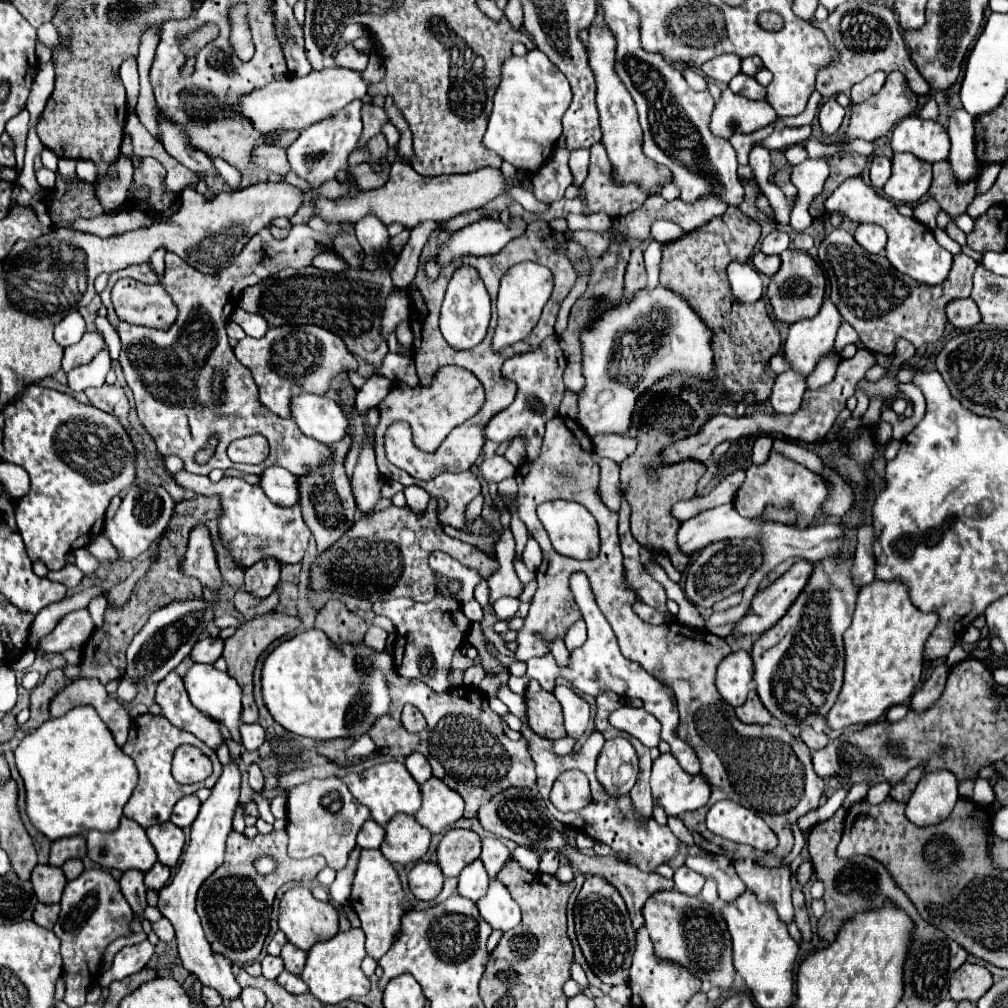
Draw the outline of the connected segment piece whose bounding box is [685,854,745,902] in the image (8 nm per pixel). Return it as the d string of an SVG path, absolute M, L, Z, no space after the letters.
M687 856L685 864L699 872L705 878L713 878L719 888L721 902L735 900L741 892L745 892L745 884L739 880L733 862L727 860L727 856Z

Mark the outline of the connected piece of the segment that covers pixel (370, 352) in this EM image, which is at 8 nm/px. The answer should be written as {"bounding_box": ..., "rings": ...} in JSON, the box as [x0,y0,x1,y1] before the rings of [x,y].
{"bounding_box":[239,266,397,370],"rings":[[[313,266],[305,268],[287,268],[281,270],[267,280],[249,286],[243,290],[239,298],[239,306],[245,312],[253,312],[263,316],[269,326],[281,326],[281,324],[315,324],[323,326],[347,344],[349,352],[355,356],[361,356],[367,364],[371,364],[375,370],[381,368],[383,358],[389,354],[387,340],[381,334],[381,320],[385,312],[387,298],[397,290],[393,284],[393,278],[387,270],[353,270],[347,268],[343,272],[325,272],[317,270]]]}

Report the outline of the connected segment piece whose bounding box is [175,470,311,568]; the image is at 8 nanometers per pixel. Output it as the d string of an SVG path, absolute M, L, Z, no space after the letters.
M181 470L179 474L175 474L175 480L177 484L195 490L201 496L221 496L221 504L225 510L223 518L219 520L221 538L231 548L233 558L241 566L249 568L251 564L267 556L275 556L277 560L281 560L281 564L301 562L307 550L307 542L311 538L311 530L307 528L301 516L301 508L277 506L267 498L267 494L259 486L251 486L241 478L223 478L215 484L209 480L209 476L197 476Z

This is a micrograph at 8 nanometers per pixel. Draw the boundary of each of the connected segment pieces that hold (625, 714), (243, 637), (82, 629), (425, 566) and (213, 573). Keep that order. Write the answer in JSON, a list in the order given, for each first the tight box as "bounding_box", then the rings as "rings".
[{"bounding_box":[609,706,661,748],"rings":[[[621,706],[617,708],[611,716],[609,722],[623,730],[629,732],[631,736],[635,736],[637,740],[641,740],[641,744],[645,744],[647,748],[655,748],[659,744],[659,732],[661,732],[661,724],[659,720],[649,714],[645,708],[635,708],[635,706]]]},{"bounding_box":[223,612,301,722],"rings":[[[269,612],[263,616],[255,616],[249,622],[245,622],[241,628],[237,628],[237,632],[225,640],[225,650],[223,650],[223,658],[227,660],[227,672],[231,676],[235,676],[235,680],[239,680],[241,688],[243,688],[243,722],[257,722],[259,718],[259,710],[257,704],[253,700],[253,670],[255,664],[259,660],[259,656],[267,650],[267,646],[271,642],[275,642],[277,638],[293,632],[297,626],[301,624],[299,616],[289,616],[283,612]]]},{"bounding_box":[35,610,95,652],"rings":[[[87,610],[69,612],[59,620],[55,630],[43,638],[39,638],[35,650],[43,652],[65,652],[69,648],[81,650],[85,642],[91,638],[95,626]]]},{"bounding_box":[311,498,499,602],"rings":[[[431,498],[423,516],[415,514],[409,506],[389,506],[387,510],[359,518],[353,528],[341,536],[341,540],[337,540],[311,564],[311,588],[329,590],[341,596],[351,594],[369,598],[371,602],[391,600],[397,596],[405,596],[415,602],[428,602],[434,598],[437,584],[437,574],[431,572],[429,566],[429,554],[433,550],[443,550],[455,556],[461,564],[479,568],[483,578],[489,578],[499,568],[495,560],[487,558],[475,546],[443,534],[437,520],[437,502]]]},{"bounding_box":[183,522,221,590],"rings":[[[205,522],[197,524],[189,534],[189,548],[187,556],[183,558],[183,570],[189,572],[189,576],[195,576],[201,580],[203,586],[209,586],[213,590],[221,588],[221,574],[217,568],[217,556],[211,542],[209,528]]]}]

